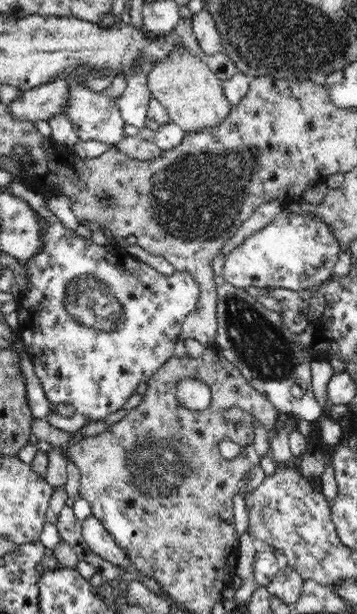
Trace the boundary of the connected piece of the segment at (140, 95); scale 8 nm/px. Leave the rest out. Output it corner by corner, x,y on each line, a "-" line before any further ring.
145,66
137,68
131,78
128,78
127,86
117,101
117,107
127,124
141,128
147,120
147,106
151,93
148,87
147,69

